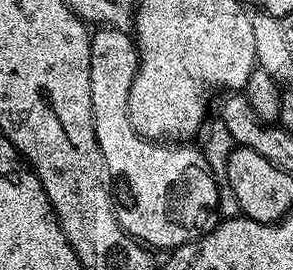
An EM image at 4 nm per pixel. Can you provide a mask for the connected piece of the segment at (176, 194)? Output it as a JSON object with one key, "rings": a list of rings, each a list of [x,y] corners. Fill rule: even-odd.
{"rings":[[[98,27],[91,32],[90,35],[90,78],[92,79],[92,123],[96,127],[96,143],[100,147],[100,155],[104,155],[104,163],[106,164],[106,172],[112,181],[112,189],[116,194],[120,204],[117,206],[116,212],[118,221],[122,224],[122,230],[133,237],[135,241],[141,241],[143,245],[151,250],[166,249],[165,251],[173,251],[179,249],[181,245],[188,244],[189,241],[195,241],[197,237],[202,237],[205,233],[211,233],[215,225],[220,220],[218,211],[218,198],[220,196],[220,188],[218,189],[219,178],[208,167],[205,152],[201,148],[198,149],[194,143],[163,143],[161,141],[147,141],[145,137],[132,127],[132,123],[128,119],[128,91],[132,89],[132,79],[138,70],[138,51],[136,42],[127,30],[112,29],[109,27]]]}

